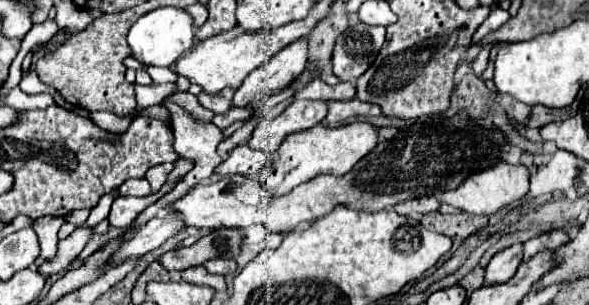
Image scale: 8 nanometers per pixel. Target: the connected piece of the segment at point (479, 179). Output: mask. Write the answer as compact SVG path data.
M501 162L497 166L491 166L489 170L481 170L481 174L473 174L473 178L467 178L461 188L453 192L441 194L441 202L455 206L469 214L495 214L503 206L521 200L529 190L529 170L525 166L511 166L507 162Z

